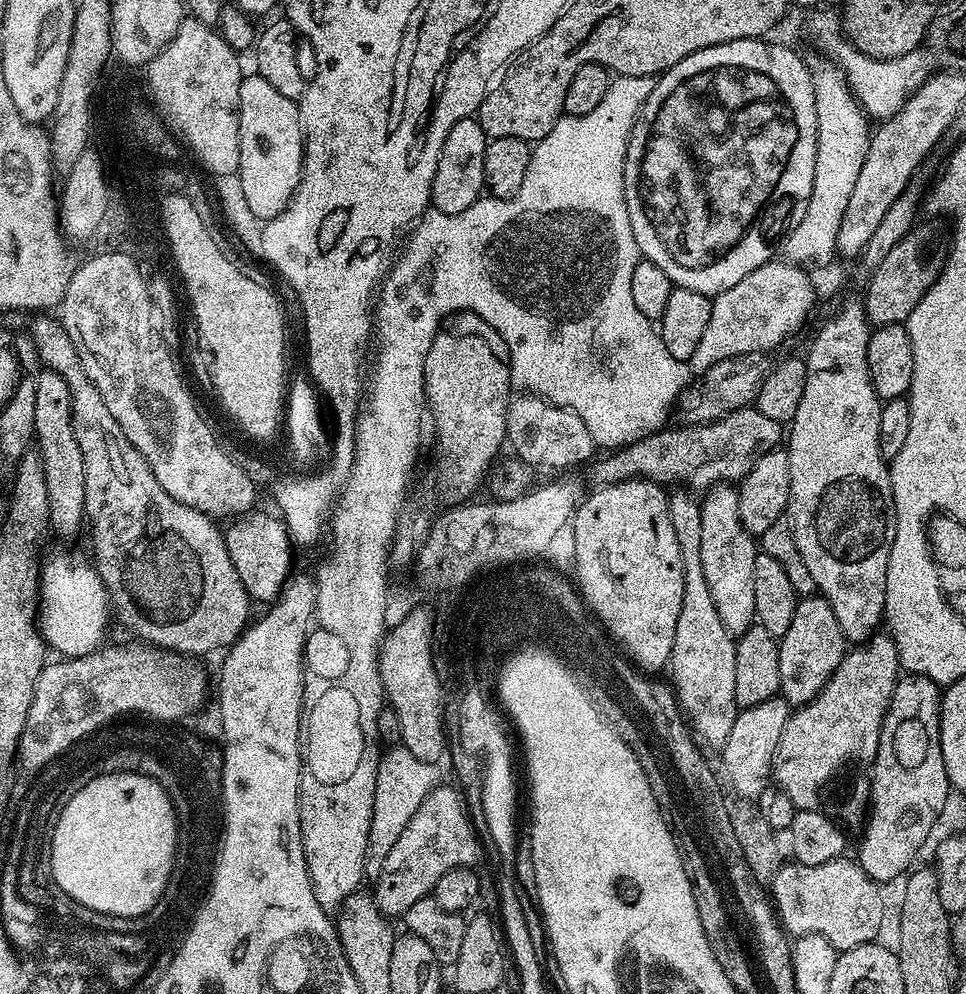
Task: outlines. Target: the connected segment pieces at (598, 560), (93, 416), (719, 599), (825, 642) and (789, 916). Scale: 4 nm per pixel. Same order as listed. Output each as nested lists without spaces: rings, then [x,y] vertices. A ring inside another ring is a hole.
[[[639,478],[605,484],[595,490],[579,501],[570,521],[572,556],[576,559],[574,584],[587,611],[623,649],[627,659],[645,673],[656,674],[672,659],[674,630],[678,626],[678,614],[682,614],[684,593],[682,550],[678,550],[678,538],[670,523],[669,493],[652,480]]]
[[[40,314],[30,328],[30,335],[34,338],[34,346],[38,346],[38,354],[40,355],[40,363],[47,371],[62,374],[62,382],[66,382],[66,386],[70,388],[70,406],[72,407],[72,425],[74,426],[74,438],[78,438],[78,450],[82,450],[82,470],[84,471],[84,514],[86,517],[87,527],[92,527],[92,552],[94,563],[96,565],[96,573],[102,578],[102,582],[108,591],[108,598],[111,607],[120,615],[120,620],[132,632],[137,632],[141,641],[147,642],[149,645],[157,648],[169,650],[171,652],[179,652],[189,658],[200,658],[203,652],[212,652],[215,648],[221,650],[227,649],[236,643],[241,632],[244,631],[249,623],[248,604],[250,605],[250,597],[246,589],[242,586],[242,578],[238,578],[238,570],[234,570],[234,562],[230,562],[230,554],[226,550],[226,542],[220,526],[216,526],[217,521],[211,516],[207,516],[205,512],[199,512],[196,508],[186,506],[182,502],[178,502],[174,498],[170,498],[170,494],[166,494],[166,490],[162,490],[162,486],[158,486],[158,478],[154,478],[154,470],[150,470],[150,466],[146,462],[146,458],[142,458],[142,454],[138,454],[138,450],[134,450],[134,446],[130,442],[130,438],[126,438],[126,434],[122,434],[122,426],[118,426],[118,422],[114,422],[114,414],[110,414],[110,410],[106,407],[106,402],[102,398],[102,394],[98,394],[98,386],[94,386],[94,382],[86,374],[86,370],[82,366],[82,358],[78,358],[78,350],[74,350],[74,342],[70,342],[70,334],[66,334],[64,327],[60,325],[59,319],[50,317],[48,314]]]
[[[715,484],[707,489],[700,500],[702,509],[702,574],[706,574],[706,586],[710,586],[710,598],[714,598],[714,610],[722,618],[722,626],[733,638],[738,638],[752,627],[754,610],[754,558],[758,544],[742,526],[738,514],[738,491],[732,484]]]
[[[819,594],[797,599],[790,630],[779,637],[779,642],[778,670],[782,670],[779,695],[789,706],[809,704],[826,686],[846,651],[842,626],[838,626],[838,618],[834,618],[830,602],[826,602]]]
[[[844,859],[818,866],[784,862],[770,881],[770,900],[784,931],[796,938],[822,935],[838,953],[873,943],[884,924],[881,885],[870,879],[855,859]]]

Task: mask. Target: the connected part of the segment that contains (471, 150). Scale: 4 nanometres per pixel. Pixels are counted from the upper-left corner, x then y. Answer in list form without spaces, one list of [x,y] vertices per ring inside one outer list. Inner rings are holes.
[[[467,116],[454,122],[450,134],[446,134],[446,142],[442,146],[442,154],[438,158],[438,170],[434,170],[432,183],[431,207],[442,214],[462,214],[462,210],[470,210],[476,200],[485,195],[484,175],[486,174],[486,146],[490,137],[484,133],[479,119]]]

